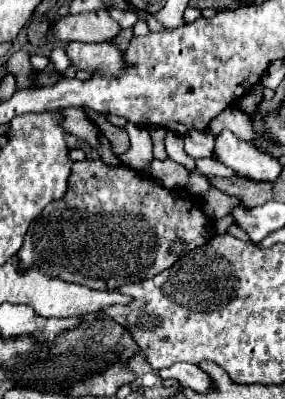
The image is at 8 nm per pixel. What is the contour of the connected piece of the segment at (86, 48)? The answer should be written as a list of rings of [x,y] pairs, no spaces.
[[[112,41],[106,43],[70,43],[66,47],[66,53],[74,61],[74,67],[64,73],[64,77],[74,77],[76,69],[84,69],[88,73],[100,73],[100,75],[118,75],[124,67],[122,51],[112,45]]]

